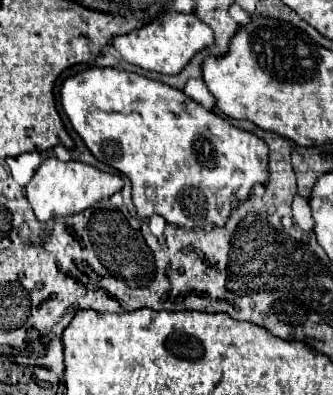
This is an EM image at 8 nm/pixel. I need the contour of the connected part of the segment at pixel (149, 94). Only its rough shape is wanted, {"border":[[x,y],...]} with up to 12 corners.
{"border":[[116,67],[60,87],[140,217],[222,227],[268,147]]}

